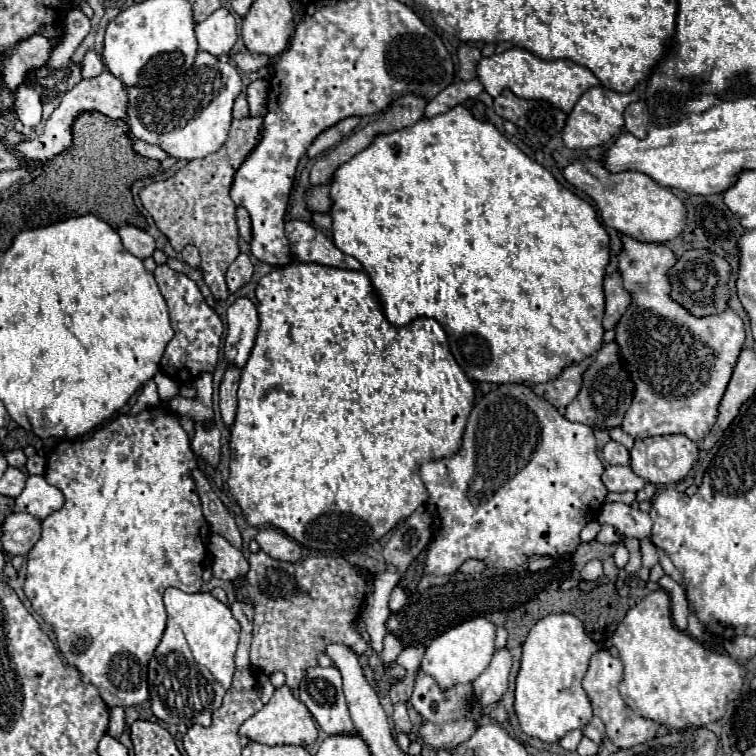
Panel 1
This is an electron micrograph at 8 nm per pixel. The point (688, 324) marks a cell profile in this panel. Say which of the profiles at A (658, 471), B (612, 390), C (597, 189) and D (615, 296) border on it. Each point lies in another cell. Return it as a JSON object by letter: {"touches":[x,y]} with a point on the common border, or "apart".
{"A":{"touches":[669,434]},"B":{"touches":[629,380]},"C":{"touches":[641,240]},"D":{"touches":[628,294]}}

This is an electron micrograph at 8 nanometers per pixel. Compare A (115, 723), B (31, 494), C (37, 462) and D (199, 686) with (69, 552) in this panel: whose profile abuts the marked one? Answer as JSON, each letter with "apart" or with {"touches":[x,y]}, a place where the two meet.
{"A":{"touches":[117,705]},"B":{"touches":[60,492]},"C":{"touches":[45,466]},"D":{"touches":[166,613]}}

